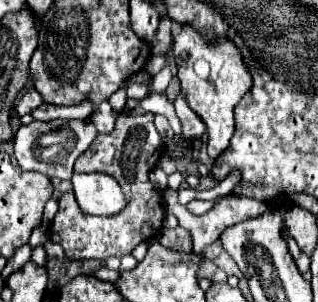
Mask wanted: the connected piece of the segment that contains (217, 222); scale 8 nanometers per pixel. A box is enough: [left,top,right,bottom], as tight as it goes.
[163,187,269,253]

